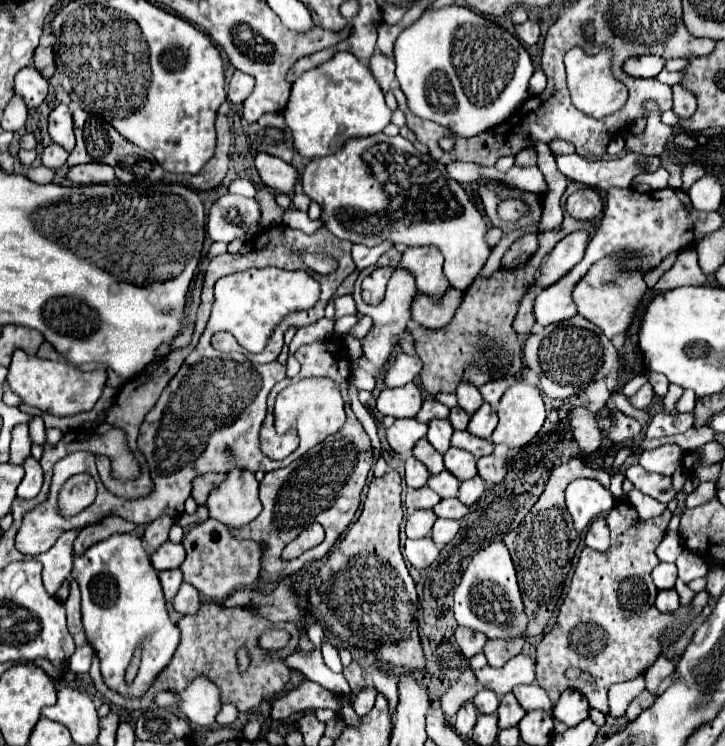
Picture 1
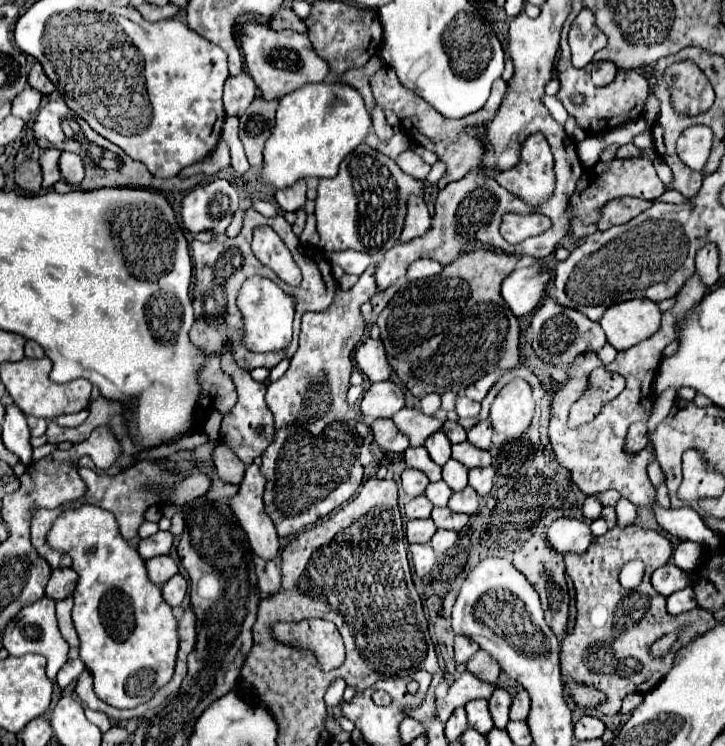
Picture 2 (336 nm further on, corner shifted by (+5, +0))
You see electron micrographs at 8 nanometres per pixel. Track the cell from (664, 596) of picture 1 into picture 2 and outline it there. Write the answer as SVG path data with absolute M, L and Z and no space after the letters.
M687 586L687 588L675 592L675 594L671 594L667 598L667 610L673 616L679 616L679 614L689 612L693 608L697 608L697 602L695 602L695 594L693 594L693 588L691 586Z

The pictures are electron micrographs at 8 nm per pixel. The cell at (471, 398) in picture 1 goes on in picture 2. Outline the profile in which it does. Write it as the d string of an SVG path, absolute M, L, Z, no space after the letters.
M465 396L457 398L457 414L461 418L475 418L479 414L479 410L481 410L479 402L473 402L473 400L465 398Z

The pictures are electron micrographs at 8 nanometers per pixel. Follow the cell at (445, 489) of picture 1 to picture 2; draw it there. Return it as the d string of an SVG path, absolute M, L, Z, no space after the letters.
M443 480L429 484L427 490L425 490L425 496L427 496L435 506L447 506L447 500L449 500L451 494L453 494L451 488L449 488Z

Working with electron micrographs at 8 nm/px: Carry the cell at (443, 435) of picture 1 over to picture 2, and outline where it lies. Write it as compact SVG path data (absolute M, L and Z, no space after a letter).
M437 430L435 434L431 434L425 442L425 448L427 448L431 460L439 466L443 466L451 458L451 442L445 438L443 430Z

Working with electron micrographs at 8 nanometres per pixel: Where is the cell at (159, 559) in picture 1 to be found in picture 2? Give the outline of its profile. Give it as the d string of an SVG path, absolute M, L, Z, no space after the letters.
M157 532L151 538L141 540L139 546L137 546L137 552L141 554L143 560L147 560L147 558L153 558L153 556L167 554L171 544L173 544L173 534L171 532Z

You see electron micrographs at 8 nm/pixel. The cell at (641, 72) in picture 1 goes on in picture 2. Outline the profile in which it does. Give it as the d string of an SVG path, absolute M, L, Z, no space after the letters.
M595 62L593 64L593 84L605 86L611 84L617 74L617 66L613 62Z

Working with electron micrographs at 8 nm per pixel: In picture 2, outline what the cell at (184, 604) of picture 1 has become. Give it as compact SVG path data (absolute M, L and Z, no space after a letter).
M175 574L173 578L169 578L169 580L163 584L161 592L163 592L163 598L165 598L165 602L167 602L169 606L179 606L179 604L183 602L183 598L185 598L187 582L185 582L185 578L183 578L181 574Z

